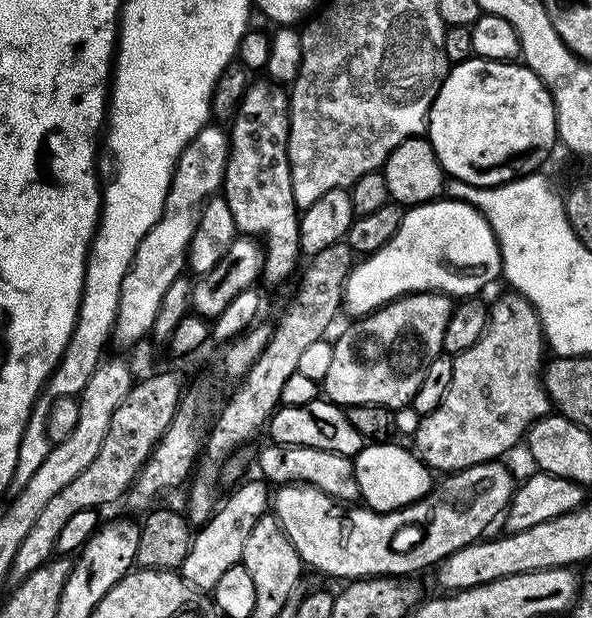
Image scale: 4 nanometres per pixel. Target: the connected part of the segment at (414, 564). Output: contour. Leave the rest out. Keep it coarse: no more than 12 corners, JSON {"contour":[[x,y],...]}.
{"contour":[[500,460],[393,513],[290,483],[271,513],[329,577],[407,577],[478,542]]}

